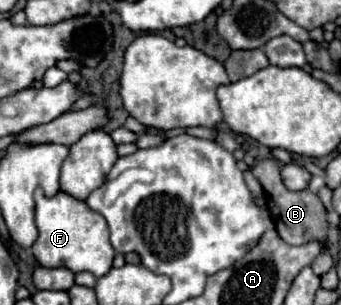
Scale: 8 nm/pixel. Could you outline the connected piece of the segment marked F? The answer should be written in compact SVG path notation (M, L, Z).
M37 191L35 203L35 223L39 229L39 237L33 243L31 251L41 267L67 267L73 273L89 271L95 277L103 277L111 269L115 251L109 243L107 221L99 213L91 211L85 201L79 201L63 191L59 191L51 199Z

